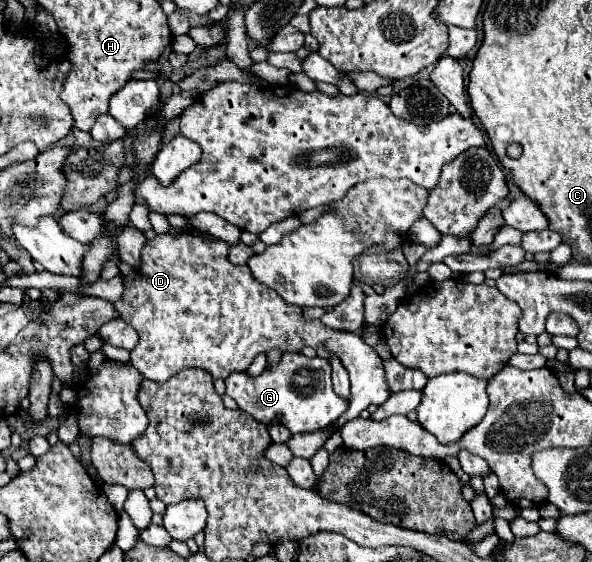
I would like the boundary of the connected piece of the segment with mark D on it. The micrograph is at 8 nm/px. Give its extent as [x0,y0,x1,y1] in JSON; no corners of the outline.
[115,228,391,460]

